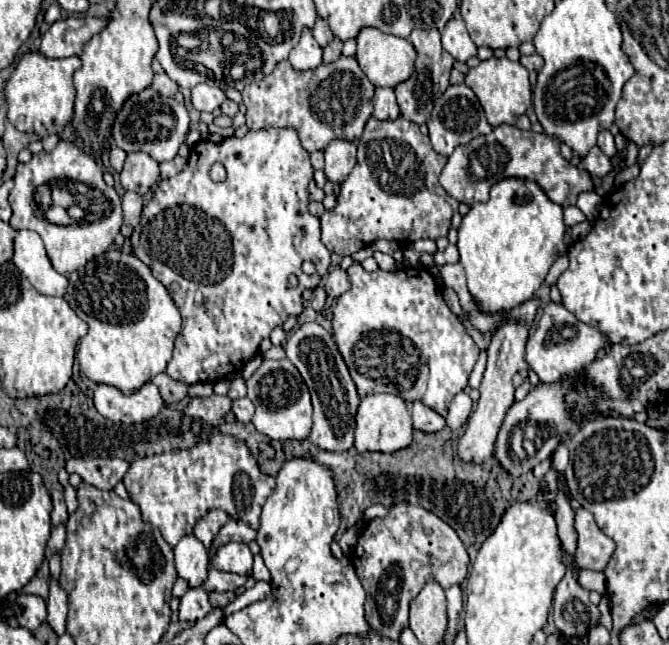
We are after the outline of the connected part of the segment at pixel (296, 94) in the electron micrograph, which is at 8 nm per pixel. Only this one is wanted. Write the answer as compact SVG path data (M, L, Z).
M344 56L306 72L298 72L288 60L282 60L270 76L260 82L252 82L242 90L246 126L250 130L262 130L266 126L292 126L298 130L306 152L324 150L334 138L356 140L362 134L366 120L372 116L372 96L374 86L360 70L356 58Z

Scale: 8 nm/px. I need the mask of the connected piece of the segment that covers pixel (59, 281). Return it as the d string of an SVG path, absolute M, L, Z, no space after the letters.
M20 230L14 240L14 264L30 284L46 296L64 296L68 278L58 274L44 250L42 238L32 230Z

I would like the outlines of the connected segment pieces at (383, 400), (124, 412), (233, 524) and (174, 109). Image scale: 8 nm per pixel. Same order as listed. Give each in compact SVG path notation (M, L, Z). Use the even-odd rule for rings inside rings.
M372 394L364 396L356 414L356 440L358 452L396 452L412 442L412 416L406 402L398 394Z
M146 382L132 394L122 394L110 384L98 384L94 390L96 410L112 422L138 424L150 420L158 414L162 404L164 400L160 398L160 392L152 382Z
M228 520L222 528L220 528L220 532L218 532L218 536L216 536L216 540L214 540L214 544L212 544L212 548L210 548L210 556L212 556L212 552L220 546L220 544L228 544L228 540L232 540L232 542L242 542L242 544L250 544L252 540L256 538L256 530L254 528L250 528L246 522L242 522L242 520Z
M146 88L138 94L132 94L116 112L116 118L112 124L112 138L122 150L146 152L158 162L172 160L178 154L180 144L186 140L186 132L188 132L186 106L176 102L174 98L162 100L162 96L154 88Z

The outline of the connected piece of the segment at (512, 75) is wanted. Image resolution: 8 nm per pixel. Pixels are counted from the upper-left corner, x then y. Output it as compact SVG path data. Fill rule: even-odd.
M490 58L490 60L480 62L476 68L472 68L466 74L466 86L470 86L474 94L478 96L486 112L488 124L492 128L500 124L514 126L516 118L522 116L532 104L532 86L528 82L528 70L520 62L512 62L508 58Z

